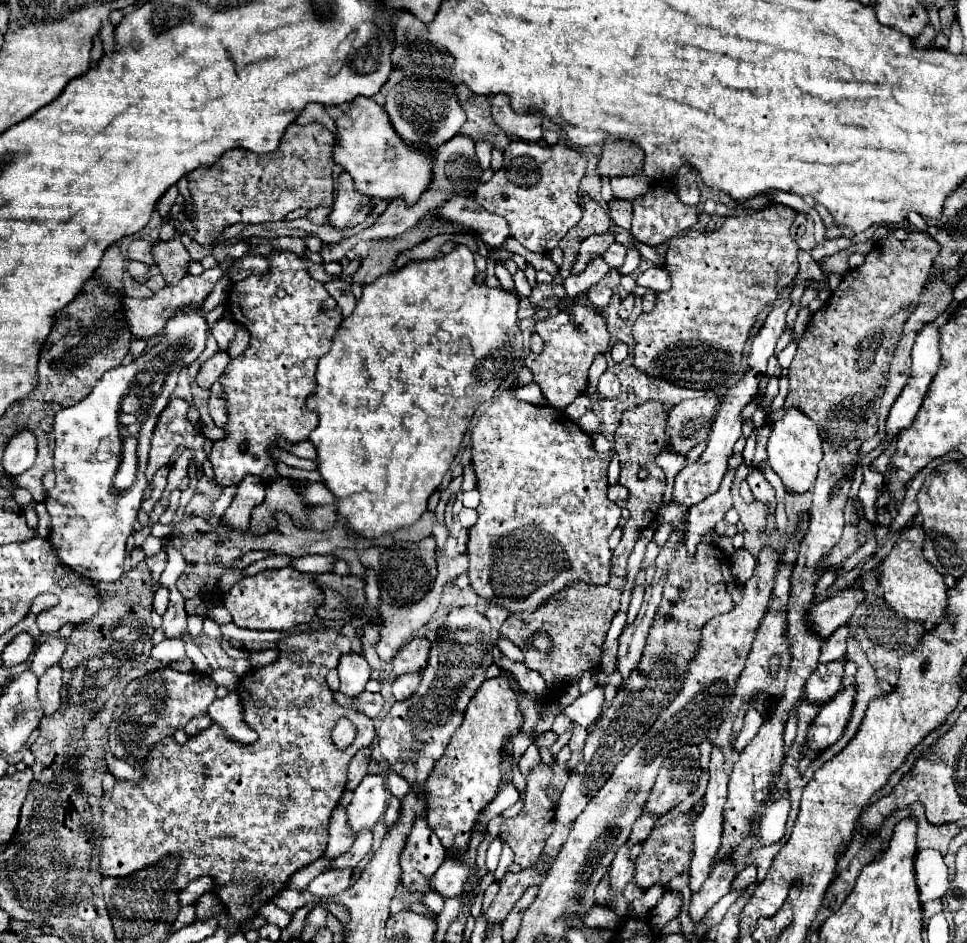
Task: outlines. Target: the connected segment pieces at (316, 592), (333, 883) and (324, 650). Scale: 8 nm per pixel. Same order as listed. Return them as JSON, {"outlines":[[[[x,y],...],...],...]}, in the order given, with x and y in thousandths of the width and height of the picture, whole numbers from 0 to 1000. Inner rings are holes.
{"outlines":[[[[280,602],[266,611],[249,613],[231,636],[231,643],[239,649],[243,664],[257,668],[301,668],[309,662],[317,662],[326,655],[326,647],[334,641],[334,628],[324,619],[328,611],[313,609],[305,602]]],[[[353,920],[353,923],[340,923],[332,929],[328,929],[320,937],[320,946],[326,950],[340,950],[340,948],[353,948],[363,937],[365,920]]],[[[334,664],[330,668],[322,668],[322,670],[313,670],[313,672],[305,672],[305,674],[299,674],[291,681],[286,681],[286,689],[289,691],[289,698],[282,702],[282,704],[276,704],[272,708],[260,708],[253,717],[247,719],[247,725],[245,725],[245,736],[249,738],[249,749],[251,749],[251,764],[253,768],[264,774],[268,778],[268,785],[262,787],[262,789],[249,789],[241,783],[237,783],[233,778],[233,774],[229,774],[224,768],[204,776],[202,780],[195,780],[195,785],[191,789],[183,789],[179,780],[175,783],[169,783],[164,789],[160,789],[152,802],[150,802],[150,810],[148,810],[148,827],[146,829],[131,829],[131,827],[121,827],[119,834],[113,838],[113,840],[107,840],[107,846],[104,846],[104,861],[107,861],[107,872],[104,872],[104,901],[102,901],[102,927],[107,931],[127,931],[127,929],[133,929],[146,920],[152,920],[152,918],[160,918],[164,916],[171,908],[185,908],[185,916],[183,916],[183,927],[179,931],[179,944],[191,944],[193,937],[206,929],[218,929],[226,942],[224,942],[224,950],[229,952],[229,959],[231,963],[235,965],[235,969],[243,976],[243,978],[255,978],[260,973],[264,973],[268,969],[268,963],[278,957],[286,946],[291,946],[297,937],[299,937],[299,931],[309,925],[311,920],[320,918],[322,914],[326,914],[328,910],[332,910],[336,906],[336,899],[338,899],[338,874],[340,874],[340,867],[342,867],[342,861],[344,857],[351,853],[353,844],[355,844],[355,838],[357,838],[357,831],[359,831],[359,812],[363,808],[363,804],[373,795],[373,793],[380,793],[386,783],[388,783],[388,770],[386,770],[386,764],[365,751],[357,751],[357,749],[351,749],[344,740],[344,734],[340,732],[338,723],[336,723],[336,717],[342,708],[349,708],[351,704],[351,687],[346,683],[351,674],[351,668],[344,666],[344,664]],[[351,761],[361,761],[367,770],[369,770],[369,783],[367,787],[357,793],[357,795],[349,795],[344,785],[342,785],[342,774],[344,770],[349,768]]]]}

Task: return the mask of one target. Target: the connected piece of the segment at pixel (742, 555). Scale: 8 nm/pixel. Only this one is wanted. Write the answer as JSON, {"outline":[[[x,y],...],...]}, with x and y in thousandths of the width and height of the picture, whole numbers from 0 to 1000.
{"outline":[[[766,581],[766,583],[760,583],[760,587],[756,590],[756,607],[758,607],[758,611],[768,619],[768,617],[772,617],[775,613],[777,613],[777,609],[779,609],[779,604],[781,604],[781,590],[775,585],[775,583],[770,583],[770,581]]]}

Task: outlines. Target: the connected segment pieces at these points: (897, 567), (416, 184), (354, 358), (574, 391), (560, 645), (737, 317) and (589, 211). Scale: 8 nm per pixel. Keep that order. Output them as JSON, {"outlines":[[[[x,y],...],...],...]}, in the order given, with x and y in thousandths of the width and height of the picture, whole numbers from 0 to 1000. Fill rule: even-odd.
{"outlines":[[[[952,558],[940,560],[930,575],[921,581],[919,590],[913,596],[913,607],[911,607],[911,624],[915,628],[915,638],[932,649],[936,655],[952,660],[952,662],[965,662],[969,664],[975,653],[979,651],[979,621],[975,611],[967,604],[965,598],[961,598],[954,592],[954,571],[957,564]]],[[[369,102],[361,110],[361,117],[346,125],[346,134],[349,155],[344,159],[344,170],[365,189],[371,204],[394,212],[417,208],[423,218],[431,214],[433,206],[437,206],[440,197],[444,197],[444,176],[448,176],[446,159],[423,159],[423,155],[419,155],[419,151],[406,142],[406,134],[402,134],[402,123],[398,121],[396,112],[377,102]]],[[[479,259],[471,261],[464,269],[456,274],[425,276],[411,288],[392,293],[388,299],[375,303],[375,312],[365,333],[353,341],[351,350],[344,356],[342,371],[330,382],[328,397],[326,397],[328,416],[320,422],[320,433],[330,439],[330,452],[322,458],[320,467],[326,471],[330,481],[328,486],[330,503],[334,505],[336,515],[349,526],[349,547],[361,554],[359,560],[363,564],[369,564],[377,571],[392,571],[396,566],[429,556],[442,541],[444,526],[454,517],[460,501],[464,498],[491,435],[495,433],[495,428],[506,426],[510,422],[512,414],[518,409],[524,397],[531,394],[533,384],[543,380],[541,356],[535,337],[535,324],[537,324],[535,310],[524,310],[520,305],[506,305],[502,301],[493,301],[491,293],[493,293],[493,284],[491,284],[489,267]]],[[[590,322],[584,329],[555,341],[553,352],[562,358],[564,371],[559,375],[547,375],[543,388],[551,397],[551,405],[559,409],[566,428],[574,435],[584,435],[599,418],[607,414],[607,394],[617,375],[630,369],[630,350],[626,335],[605,322]]],[[[640,577],[634,583],[634,609],[630,619],[609,621],[605,617],[599,617],[597,621],[590,621],[590,626],[580,628],[576,634],[570,634],[568,643],[559,643],[559,647],[553,647],[553,651],[528,651],[520,660],[516,672],[541,689],[545,708],[559,715],[566,725],[568,738],[576,736],[576,727],[588,727],[593,723],[599,723],[603,713],[615,710],[619,706],[630,662],[642,641],[642,628],[648,611],[648,590],[653,587],[653,583],[655,577]],[[553,670],[564,670],[568,674],[568,694],[557,694],[555,687],[547,683]]],[[[799,216],[799,218],[795,218],[795,221],[791,221],[791,223],[783,223],[783,225],[779,225],[779,227],[756,229],[756,231],[752,231],[750,238],[748,238],[744,244],[739,244],[739,246],[729,248],[729,246],[725,246],[725,244],[715,244],[715,246],[710,246],[710,248],[706,248],[706,250],[694,252],[692,265],[690,265],[690,271],[688,271],[688,284],[690,284],[692,291],[696,293],[696,303],[694,303],[692,310],[681,310],[681,312],[679,312],[679,322],[677,322],[677,327],[675,327],[673,331],[665,331],[665,333],[657,339],[657,344],[655,344],[655,356],[657,356],[657,380],[655,380],[655,386],[657,386],[661,392],[665,392],[665,394],[669,394],[669,397],[673,397],[673,399],[686,401],[686,403],[696,405],[696,407],[706,409],[706,411],[739,414],[739,416],[750,416],[752,411],[756,411],[756,409],[762,405],[762,401],[766,399],[764,392],[766,392],[768,367],[770,367],[770,363],[772,363],[772,358],[775,358],[775,352],[777,352],[777,348],[779,348],[779,341],[781,341],[783,333],[789,331],[791,324],[799,322],[799,320],[804,318],[804,314],[806,314],[814,303],[818,303],[820,297],[822,297],[822,291],[824,291],[824,284],[826,284],[826,282],[824,282],[824,265],[826,265],[826,261],[824,261],[822,252],[816,248],[816,242],[818,242],[822,229],[824,229],[824,225],[822,225],[820,221],[810,218],[810,216]]],[[[603,210],[603,227],[607,229],[607,233],[603,231],[603,240],[605,240],[605,248],[624,248],[630,242],[630,231],[626,227],[626,223],[611,210]]]]}

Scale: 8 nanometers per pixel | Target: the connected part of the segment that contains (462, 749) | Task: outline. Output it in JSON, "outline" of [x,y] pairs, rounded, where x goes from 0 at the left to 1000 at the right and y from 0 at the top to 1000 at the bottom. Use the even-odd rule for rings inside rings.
{"outline":[[[524,717],[502,721],[497,732],[481,751],[479,768],[468,778],[460,800],[450,808],[442,829],[442,874],[452,884],[462,901],[462,908],[473,912],[485,901],[489,874],[495,861],[514,844],[518,831],[518,789],[522,783],[539,776],[541,759],[535,753],[535,738],[526,730]]]}

